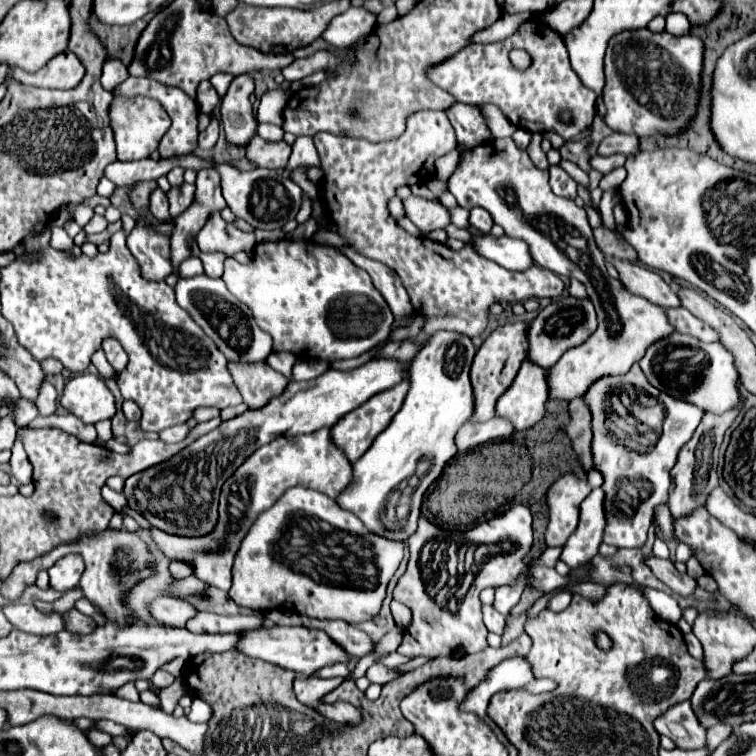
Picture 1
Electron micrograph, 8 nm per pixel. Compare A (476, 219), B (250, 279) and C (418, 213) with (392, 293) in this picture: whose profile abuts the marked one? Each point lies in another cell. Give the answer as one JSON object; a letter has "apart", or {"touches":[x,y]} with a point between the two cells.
{"A":"apart","B":{"touches":[370,277]},"C":"apart"}

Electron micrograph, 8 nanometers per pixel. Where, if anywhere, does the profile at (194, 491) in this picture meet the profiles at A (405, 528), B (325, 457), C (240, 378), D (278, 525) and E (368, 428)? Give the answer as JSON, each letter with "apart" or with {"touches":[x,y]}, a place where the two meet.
{"A":{"touches":[409,371]},"B":{"touches":[269,442]},"C":{"touches":[272,398]},"D":"apart","E":{"touches":[369,399]}}

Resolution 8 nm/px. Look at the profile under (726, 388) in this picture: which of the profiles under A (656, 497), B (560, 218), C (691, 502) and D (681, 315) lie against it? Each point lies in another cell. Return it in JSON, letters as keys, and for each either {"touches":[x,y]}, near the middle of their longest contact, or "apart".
{"A":{"touches":[666,392]},"B":{"touches":[652,344]},"C":{"touches":[721,413]},"D":{"touches":[697,338]}}

